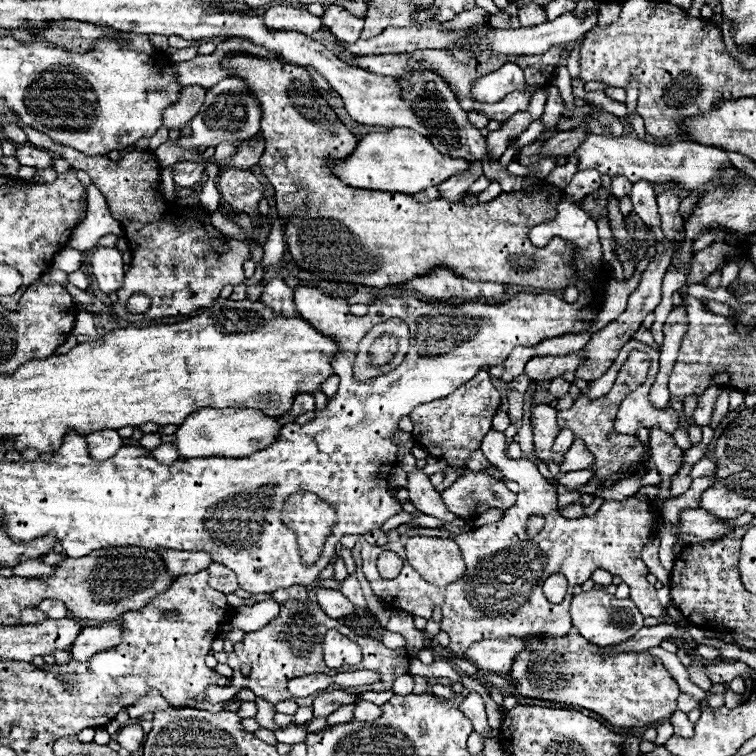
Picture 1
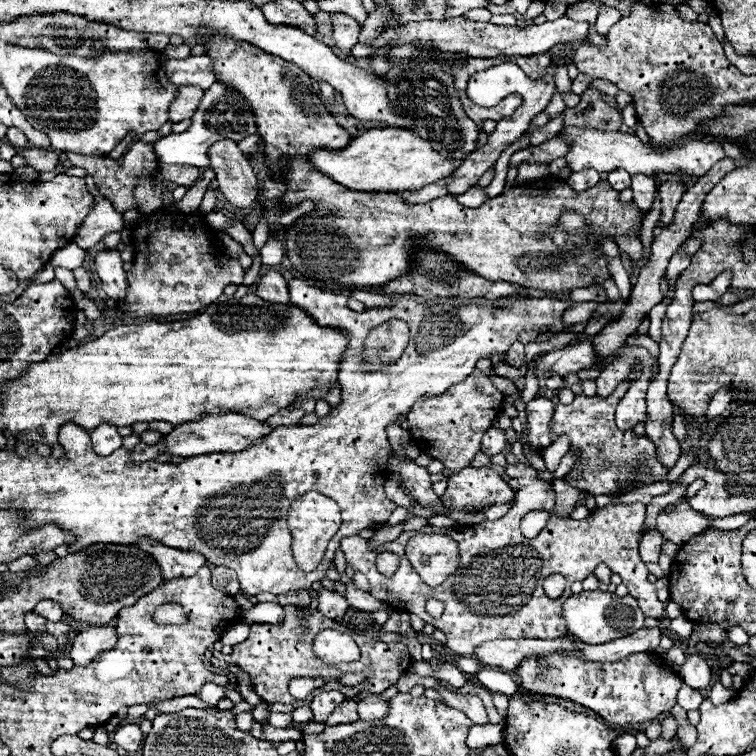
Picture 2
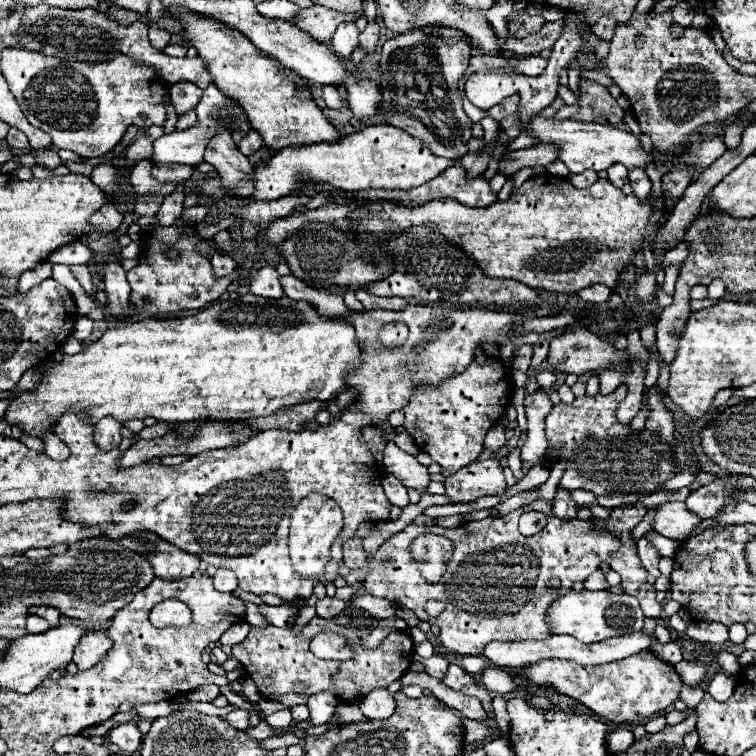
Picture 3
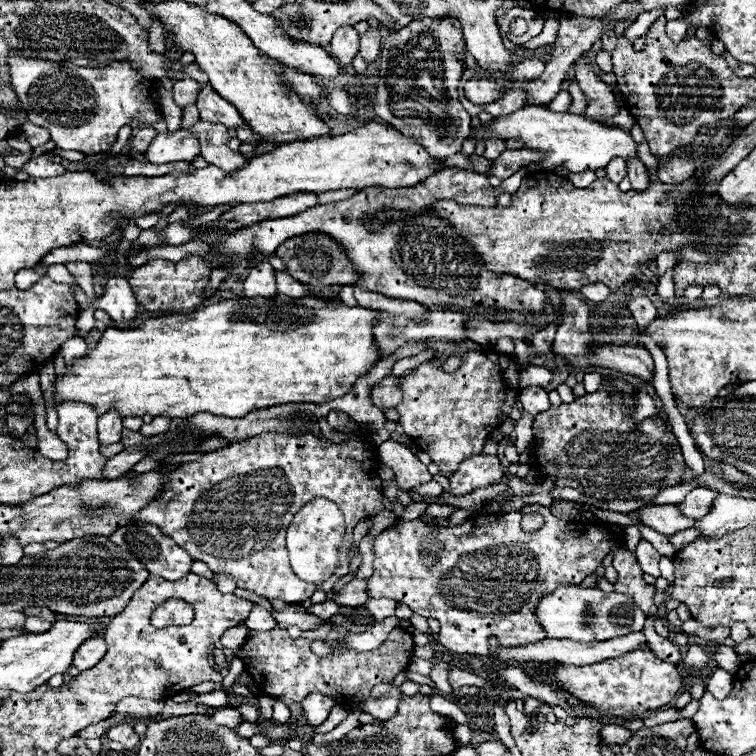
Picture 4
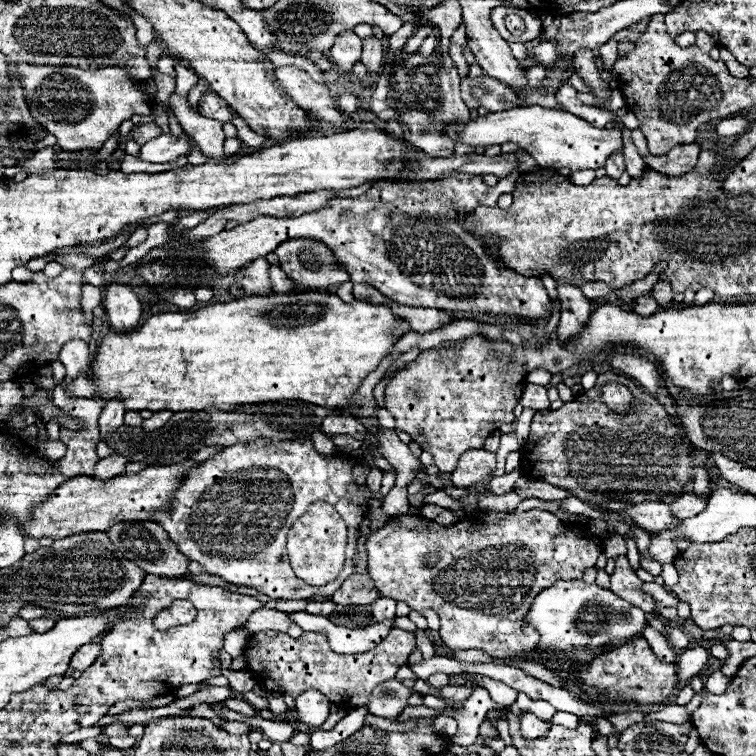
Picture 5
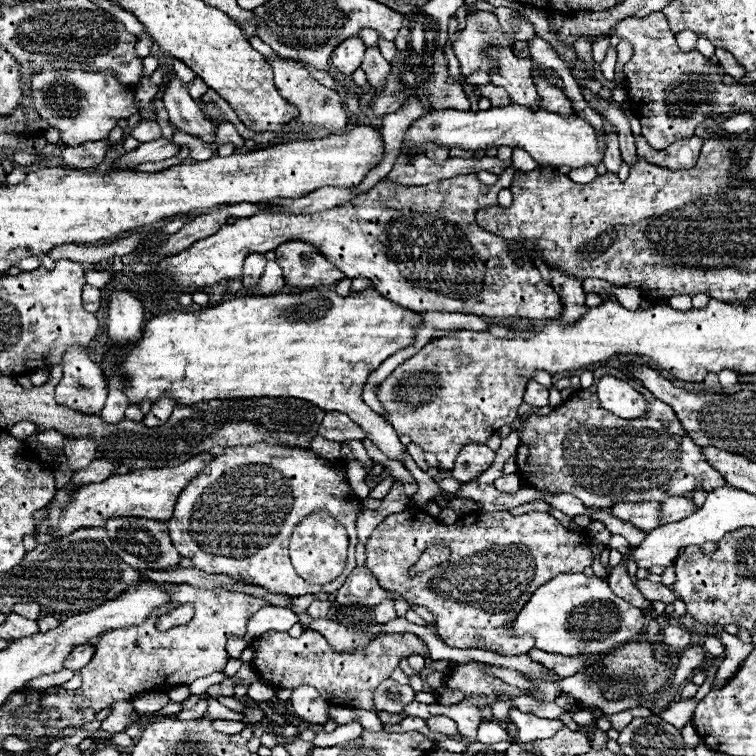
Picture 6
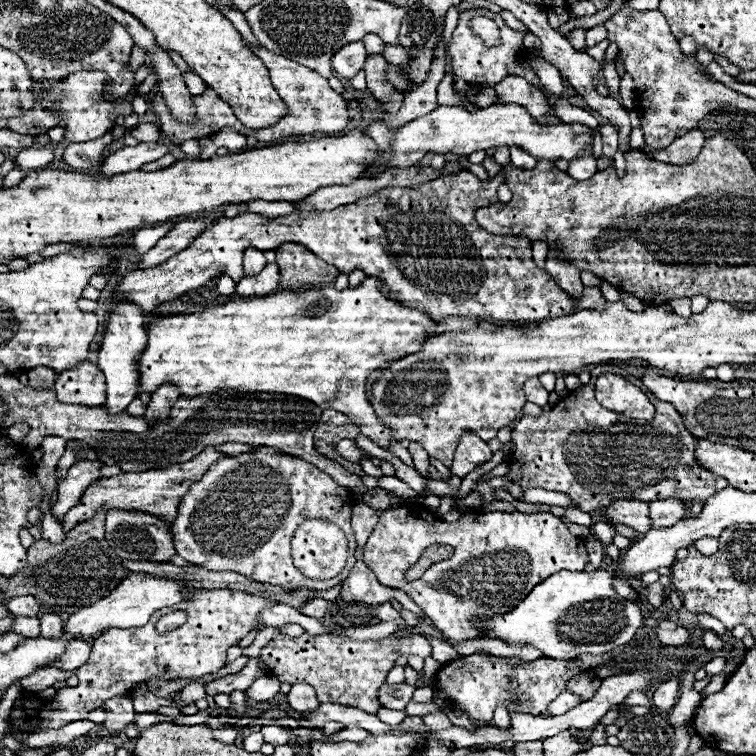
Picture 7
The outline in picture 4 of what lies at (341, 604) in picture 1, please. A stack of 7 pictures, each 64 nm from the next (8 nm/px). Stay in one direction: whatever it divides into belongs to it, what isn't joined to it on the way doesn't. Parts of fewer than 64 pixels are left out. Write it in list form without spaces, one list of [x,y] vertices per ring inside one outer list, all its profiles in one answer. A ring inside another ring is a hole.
[[[324,600],[324,602],[320,602],[320,604],[312,604],[308,610],[310,610],[312,614],[320,616],[322,620],[328,620],[328,618],[332,618],[334,614],[338,614],[340,604],[334,602],[334,600]]]

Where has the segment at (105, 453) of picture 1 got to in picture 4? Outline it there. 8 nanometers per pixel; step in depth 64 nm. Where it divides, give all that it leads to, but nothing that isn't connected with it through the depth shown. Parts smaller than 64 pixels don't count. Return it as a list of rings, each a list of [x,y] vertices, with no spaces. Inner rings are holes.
[[[114,410],[98,418],[98,440],[102,446],[116,444],[120,440],[120,432],[122,432],[122,418]]]

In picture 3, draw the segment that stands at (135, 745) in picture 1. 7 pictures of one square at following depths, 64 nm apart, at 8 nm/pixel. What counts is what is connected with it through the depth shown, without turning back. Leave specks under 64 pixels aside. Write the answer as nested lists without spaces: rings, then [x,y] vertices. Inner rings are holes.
[[[126,722],[126,724],[112,728],[108,734],[108,740],[124,752],[136,752],[138,746],[142,744],[142,734],[140,734],[136,722]]]

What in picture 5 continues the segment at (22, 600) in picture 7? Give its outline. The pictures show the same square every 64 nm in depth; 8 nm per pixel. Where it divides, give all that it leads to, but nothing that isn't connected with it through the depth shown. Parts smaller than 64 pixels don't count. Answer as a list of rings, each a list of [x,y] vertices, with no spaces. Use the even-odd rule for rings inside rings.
[[[40,606],[20,608],[20,618],[24,618],[24,620],[34,620],[34,618],[42,618],[42,616],[46,616],[46,610],[40,608]]]

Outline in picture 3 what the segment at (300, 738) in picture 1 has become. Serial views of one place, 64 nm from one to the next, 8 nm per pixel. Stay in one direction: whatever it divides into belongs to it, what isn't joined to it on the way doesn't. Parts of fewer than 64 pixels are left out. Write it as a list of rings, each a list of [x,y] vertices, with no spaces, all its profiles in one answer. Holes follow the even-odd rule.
[[[264,720],[256,728],[248,728],[248,734],[252,734],[256,740],[268,740],[268,738],[276,736],[276,732]]]

